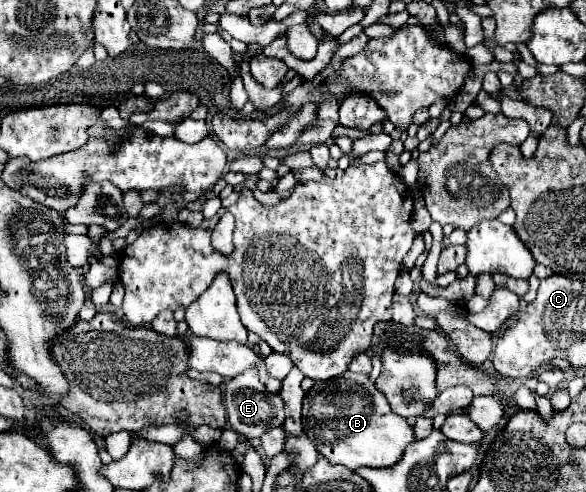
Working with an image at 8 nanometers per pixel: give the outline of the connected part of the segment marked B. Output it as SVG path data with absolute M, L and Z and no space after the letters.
M344 372L330 384L316 382L304 398L302 424L306 432L314 432L312 440L330 464L342 464L350 470L360 466L386 468L396 464L406 444L414 440L408 420L390 410L388 400L376 390L368 374Z

